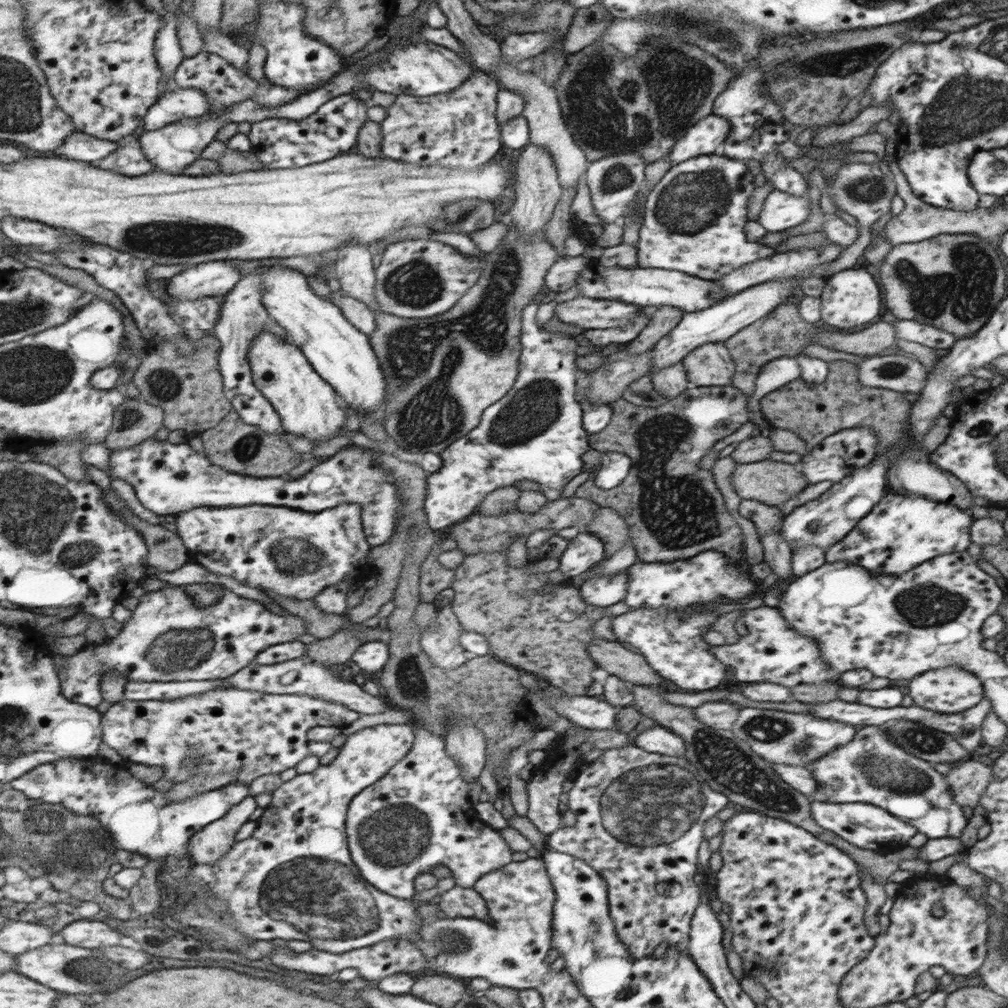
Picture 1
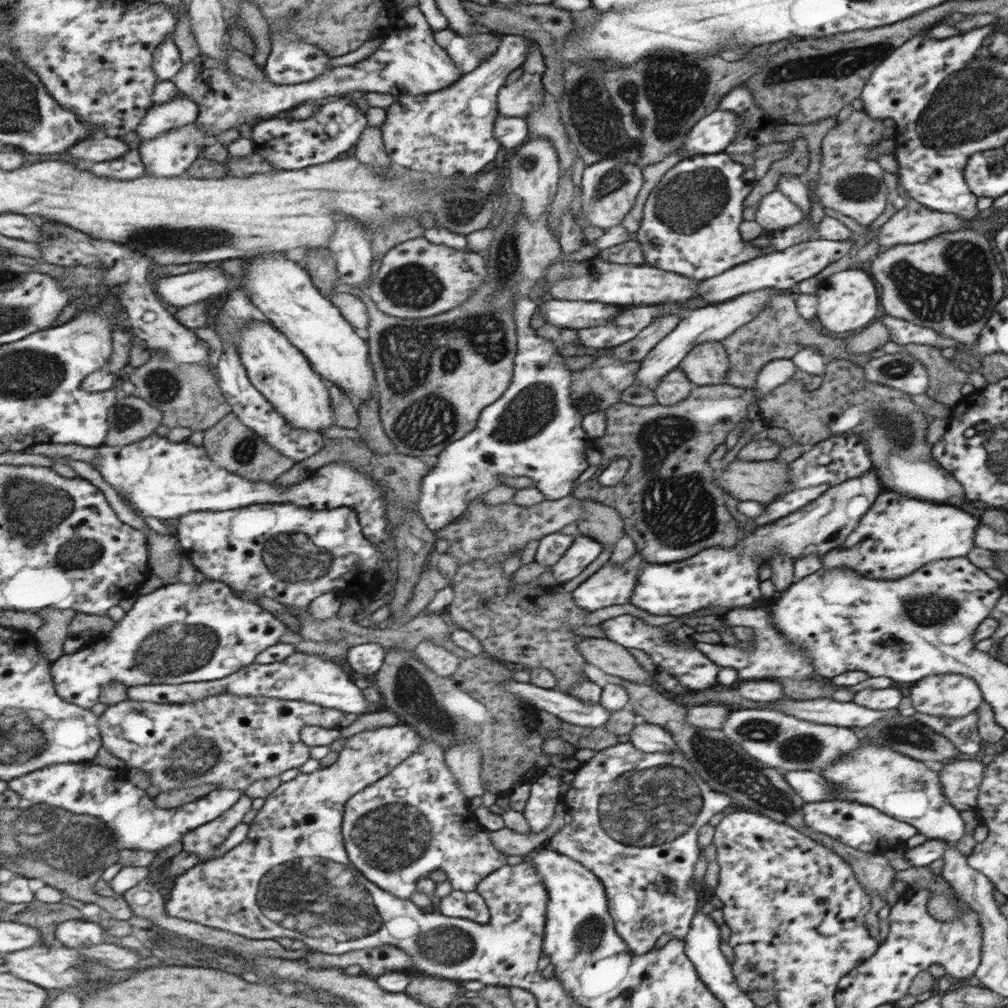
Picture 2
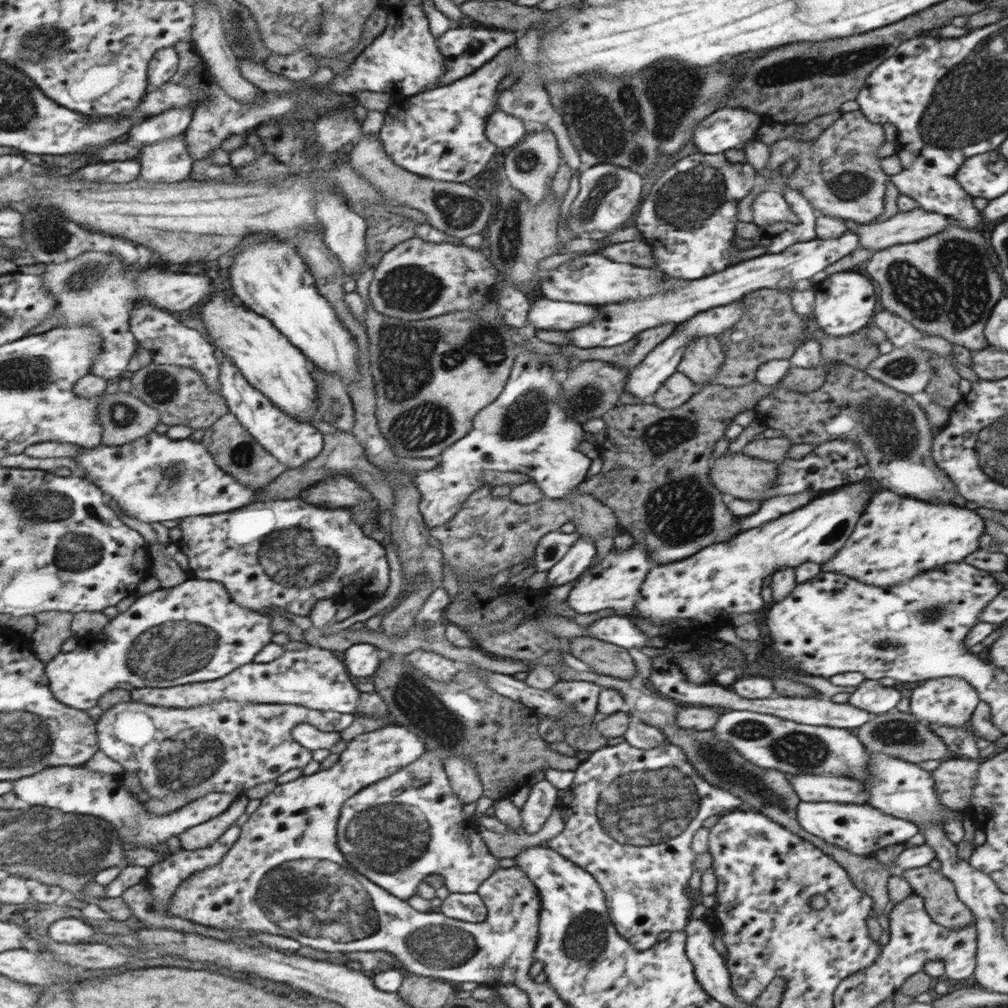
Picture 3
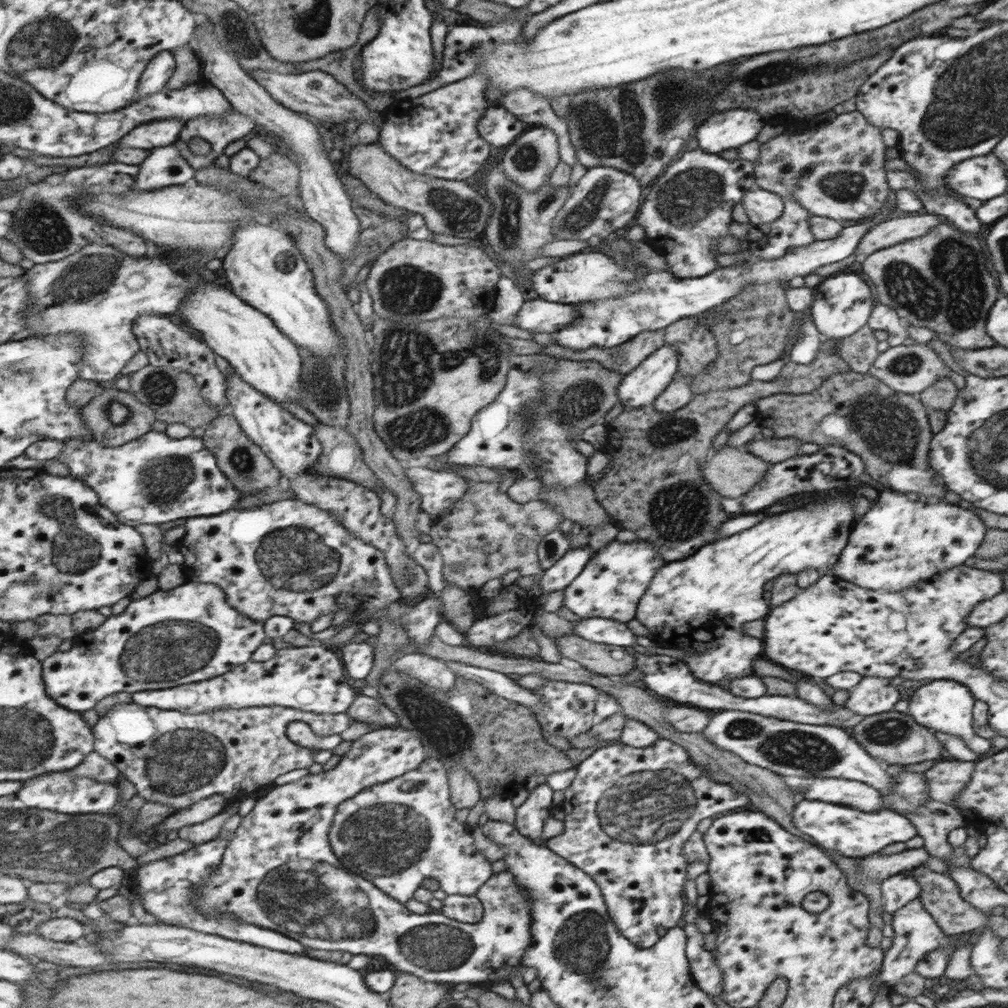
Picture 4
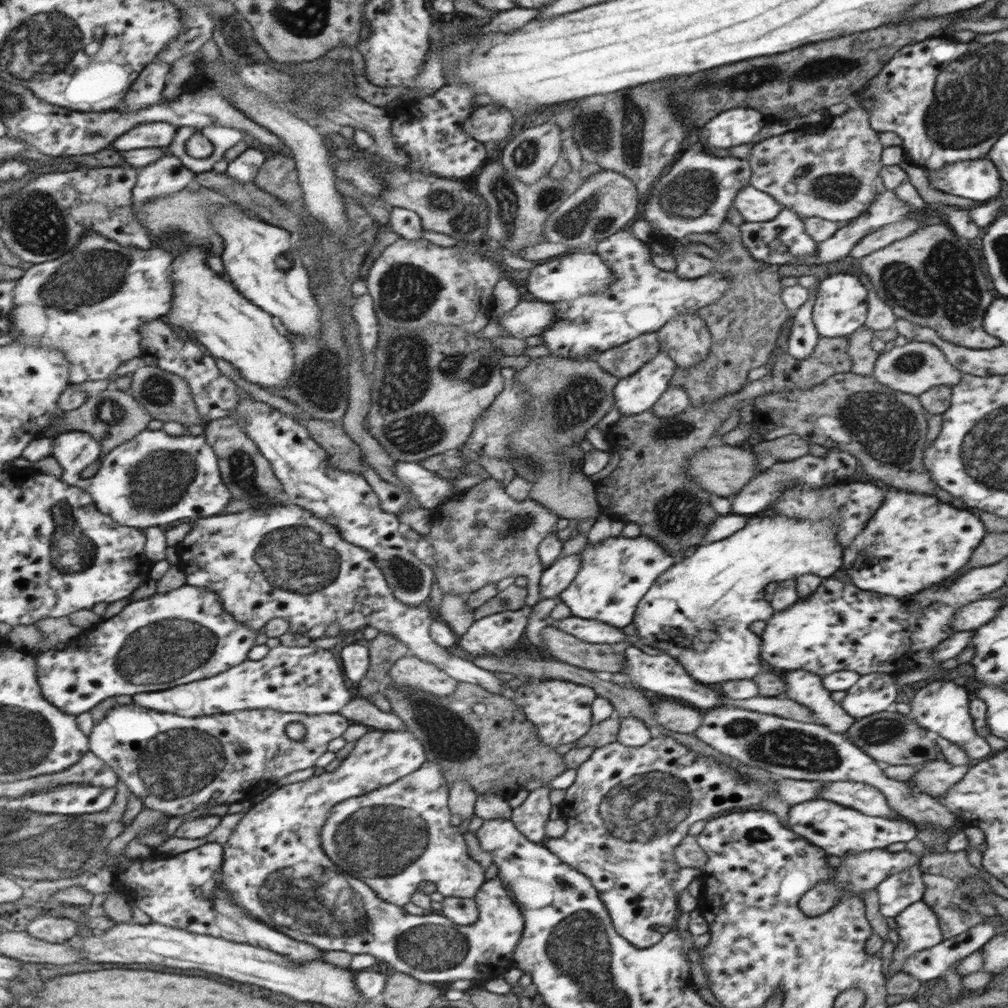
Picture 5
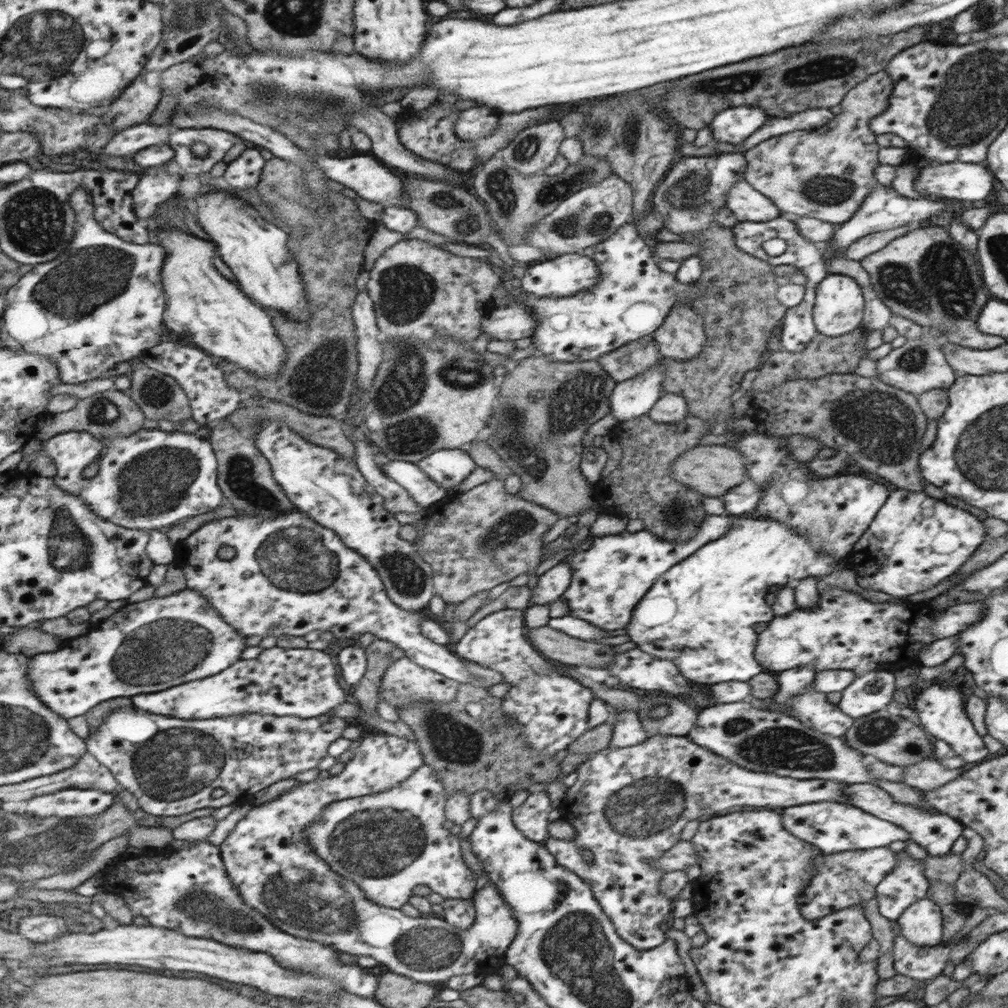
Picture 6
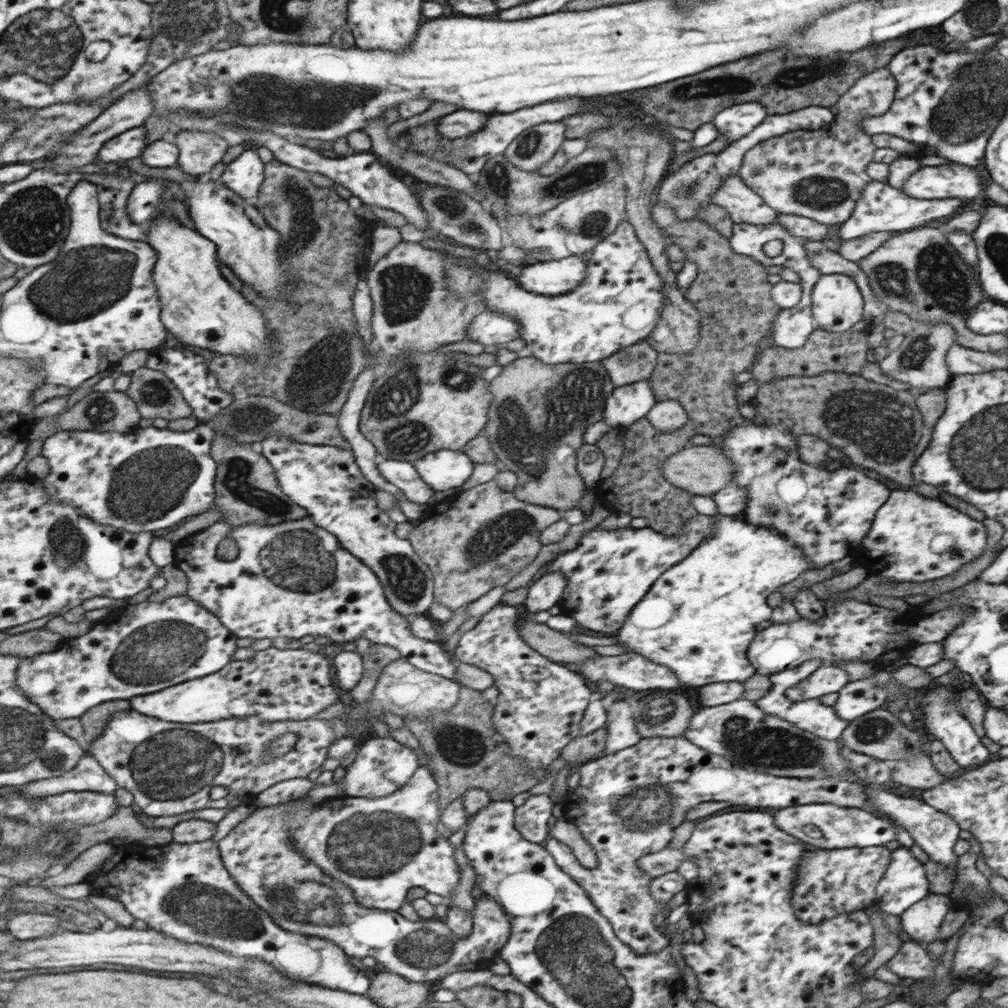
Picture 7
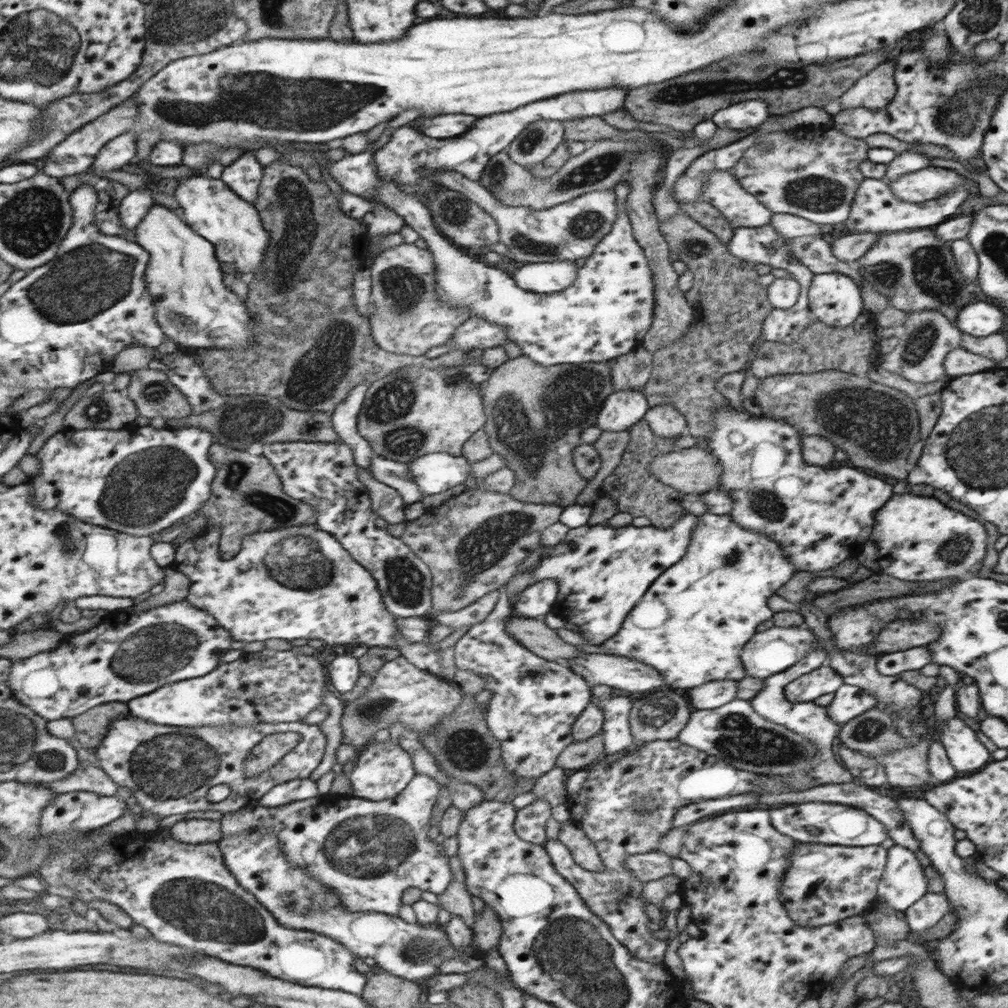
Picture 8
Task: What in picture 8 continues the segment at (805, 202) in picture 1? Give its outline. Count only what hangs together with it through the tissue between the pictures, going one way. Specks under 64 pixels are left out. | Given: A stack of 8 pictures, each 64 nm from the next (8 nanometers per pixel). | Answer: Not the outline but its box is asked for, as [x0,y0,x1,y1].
[698,170,773,229]

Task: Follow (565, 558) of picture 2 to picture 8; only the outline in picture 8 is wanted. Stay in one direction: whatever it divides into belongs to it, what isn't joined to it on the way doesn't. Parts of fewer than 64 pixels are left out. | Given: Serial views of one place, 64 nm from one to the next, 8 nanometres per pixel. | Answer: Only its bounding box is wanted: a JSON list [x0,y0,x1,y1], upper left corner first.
[513,580,560,619]

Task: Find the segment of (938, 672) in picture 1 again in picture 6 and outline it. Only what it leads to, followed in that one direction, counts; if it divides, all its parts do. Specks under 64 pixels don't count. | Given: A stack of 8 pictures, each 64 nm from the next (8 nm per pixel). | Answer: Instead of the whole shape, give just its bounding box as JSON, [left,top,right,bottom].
[911,683,989,767]

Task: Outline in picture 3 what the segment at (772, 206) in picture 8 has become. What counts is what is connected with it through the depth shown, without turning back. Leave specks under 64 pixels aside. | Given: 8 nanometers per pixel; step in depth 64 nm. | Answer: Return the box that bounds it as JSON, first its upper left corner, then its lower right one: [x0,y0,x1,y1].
[757,110,888,225]

